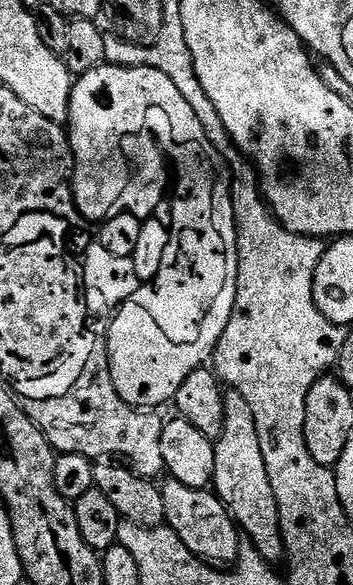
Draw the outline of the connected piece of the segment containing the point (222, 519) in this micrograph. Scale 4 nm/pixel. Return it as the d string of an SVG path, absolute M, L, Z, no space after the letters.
M171 479L165 482L160 494L164 500L164 519L167 528L173 529L178 539L182 539L182 543L186 543L189 551L201 561L205 563L235 562L242 552L242 544L240 545L242 533L215 492L211 488L186 487L186 483L178 483Z

